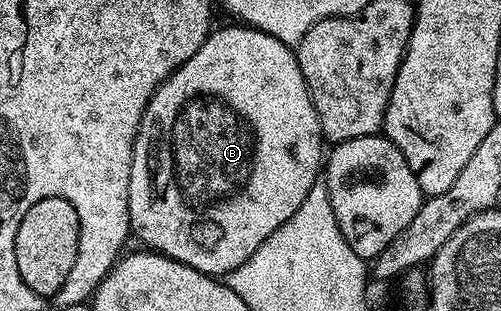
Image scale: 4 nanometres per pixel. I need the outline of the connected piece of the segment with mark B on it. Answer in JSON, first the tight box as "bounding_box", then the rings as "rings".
{"bounding_box":[129,23,323,278],"rings":[[[229,23],[226,29],[214,28],[209,38],[167,78],[151,95],[133,144],[131,159],[131,187],[129,188],[129,228],[134,238],[142,241],[154,253],[162,253],[164,257],[175,259],[187,267],[195,267],[195,271],[207,273],[210,277],[220,278],[229,274],[235,267],[242,265],[247,258],[255,255],[259,243],[271,235],[295,211],[299,211],[299,203],[307,199],[313,185],[319,179],[323,169],[323,138],[319,127],[319,115],[315,111],[315,103],[309,94],[307,83],[303,79],[303,71],[299,69],[296,52],[285,45],[275,35],[264,33],[244,23]]]}

